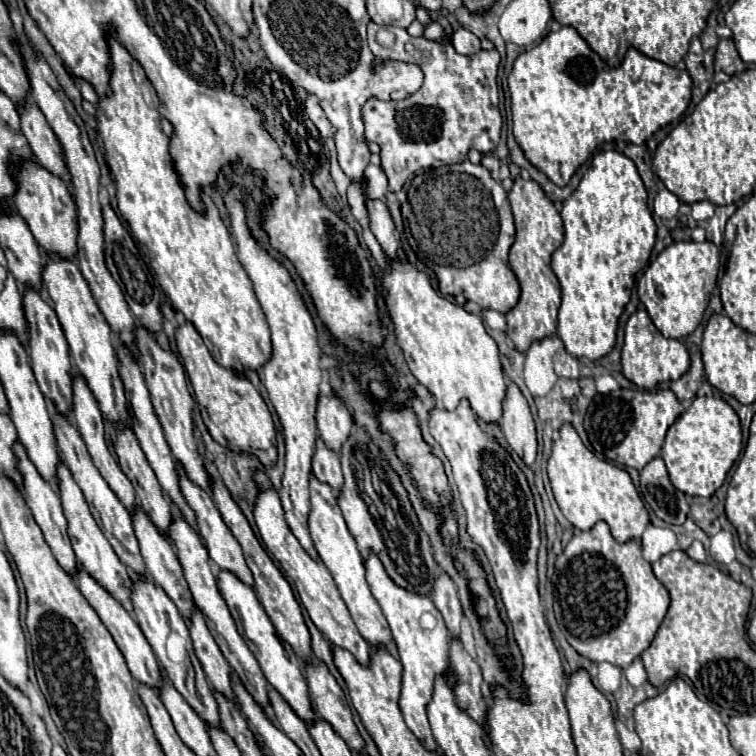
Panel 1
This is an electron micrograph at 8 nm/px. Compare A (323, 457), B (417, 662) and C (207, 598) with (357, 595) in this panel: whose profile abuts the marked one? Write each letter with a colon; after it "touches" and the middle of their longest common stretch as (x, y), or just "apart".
A: touches (324, 481)
B: touches (377, 603)
C: apart

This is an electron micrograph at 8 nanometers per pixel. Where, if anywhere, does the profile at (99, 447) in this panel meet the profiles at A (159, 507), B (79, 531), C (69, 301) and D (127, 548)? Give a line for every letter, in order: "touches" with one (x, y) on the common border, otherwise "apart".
A: touches (128, 478)
B: apart
C: touches (90, 392)
D: touches (98, 469)

